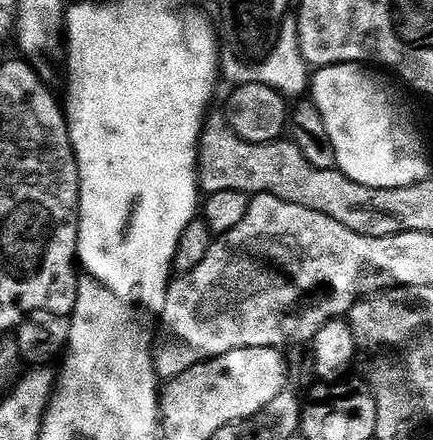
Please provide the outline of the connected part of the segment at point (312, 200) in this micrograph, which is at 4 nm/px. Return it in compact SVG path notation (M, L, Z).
M220 111L211 112L203 124L198 147L198 182L199 188L208 195L220 191L238 191L247 195L268 194L280 197L290 204L304 205L305 208L324 213L325 216L340 221L352 230L356 223L386 223L386 219L394 219L394 203L390 203L390 199L398 195L398 189L382 189L382 195L386 195L386 199L382 199L382 203L370 203L370 199L378 199L378 189L375 187L360 185L337 168L316 169L315 166L308 164L293 140L279 139L264 144L248 142L234 132L225 114Z

